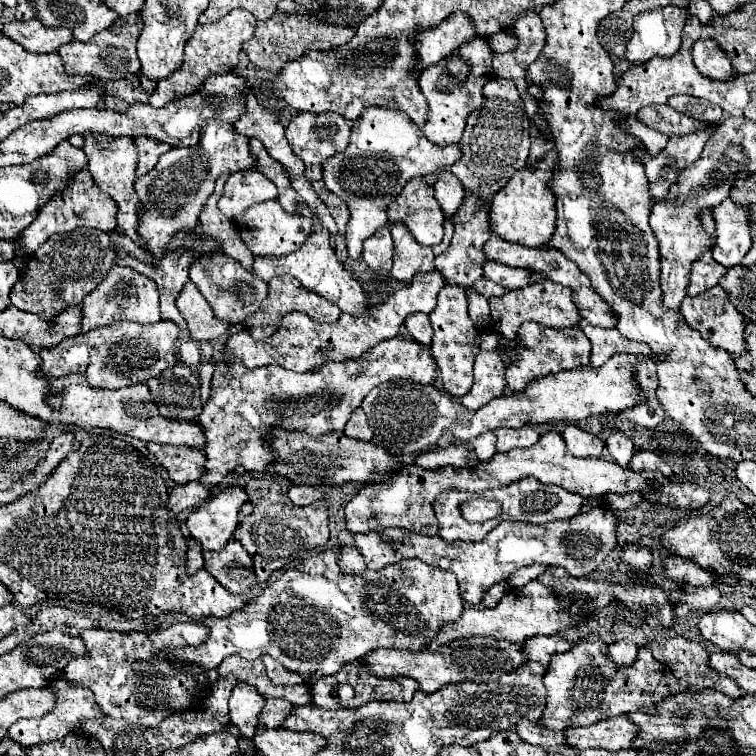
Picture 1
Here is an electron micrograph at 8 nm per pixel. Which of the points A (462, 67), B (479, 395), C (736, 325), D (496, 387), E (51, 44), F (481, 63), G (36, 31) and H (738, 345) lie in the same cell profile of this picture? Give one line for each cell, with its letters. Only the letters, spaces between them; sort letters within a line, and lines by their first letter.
A
B D
C H
E G
F

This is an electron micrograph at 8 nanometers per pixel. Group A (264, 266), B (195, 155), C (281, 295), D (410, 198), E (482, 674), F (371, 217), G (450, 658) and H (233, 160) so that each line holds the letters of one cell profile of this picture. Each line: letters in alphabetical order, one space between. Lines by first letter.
A
B H
C
D
E G
F

